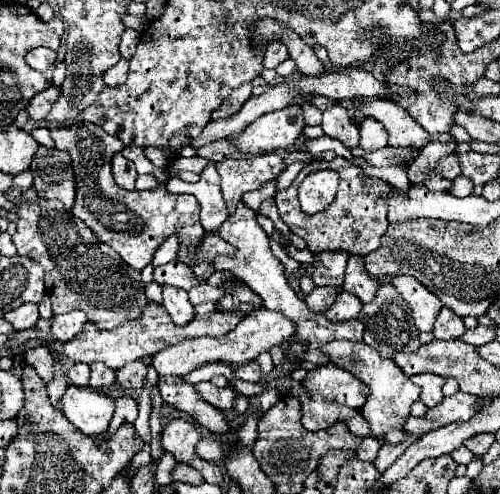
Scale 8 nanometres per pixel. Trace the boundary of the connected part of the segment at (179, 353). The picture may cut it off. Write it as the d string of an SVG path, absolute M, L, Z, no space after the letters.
M264 307L258 311L252 311L250 315L246 315L234 331L230 331L228 335L224 335L222 339L216 337L196 337L190 339L186 343L178 343L178 345L170 345L162 351L158 351L152 357L152 365L156 369L158 375L176 375L176 377L184 377L186 373L190 373L196 367L202 367L206 363L230 363L230 365L244 365L252 359L256 359L256 355L260 351L268 351L272 345L280 345L284 339L288 339L294 333L294 323L290 323L290 319L274 313L274 311L266 311Z

